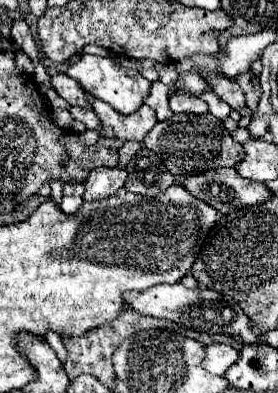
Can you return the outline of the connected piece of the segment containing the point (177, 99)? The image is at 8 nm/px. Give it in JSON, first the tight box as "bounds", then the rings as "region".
{"bounds":[170,93,206,113],"region":[[[176,93],[170,97],[170,109],[174,113],[206,113],[206,103],[200,97],[190,97],[184,93]]]}

